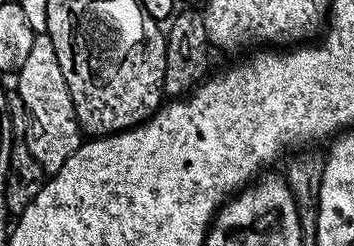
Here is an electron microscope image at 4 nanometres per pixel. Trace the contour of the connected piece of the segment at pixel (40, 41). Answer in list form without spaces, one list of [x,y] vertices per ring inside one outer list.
[[[35,36],[29,56],[17,70],[17,77],[17,91],[27,108],[27,116],[31,118],[31,127],[27,130],[29,155],[33,155],[37,163],[41,163],[44,174],[50,175],[61,171],[65,159],[69,159],[69,155],[73,155],[73,151],[80,147],[81,130],[75,117],[73,99],[69,95],[65,75],[61,75],[61,63],[57,63],[57,51],[53,51],[50,37]]]

